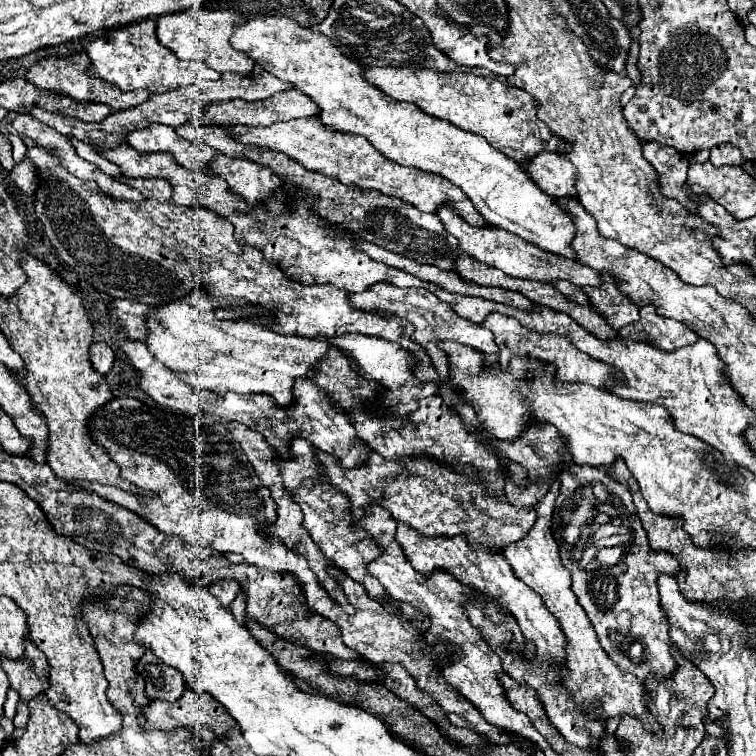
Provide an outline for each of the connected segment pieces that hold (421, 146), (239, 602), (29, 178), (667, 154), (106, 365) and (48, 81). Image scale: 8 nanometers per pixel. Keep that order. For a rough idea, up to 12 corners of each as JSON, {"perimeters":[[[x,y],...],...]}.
{"perimeters":[[[283,15],[231,45],[325,125],[449,179],[487,223],[573,259],[559,153],[521,163],[385,97],[329,37]],[[245,595],[231,603],[231,613],[235,621],[247,627],[245,615]],[[27,159],[13,167],[11,181],[31,197],[37,183]],[[651,143],[643,155],[659,175],[661,193],[689,213],[685,193],[689,159]],[[105,343],[89,347],[89,361],[99,373],[107,373],[115,353]],[[87,53],[45,57],[25,77],[75,101],[107,103],[113,111],[151,93],[121,93],[87,73]]]}

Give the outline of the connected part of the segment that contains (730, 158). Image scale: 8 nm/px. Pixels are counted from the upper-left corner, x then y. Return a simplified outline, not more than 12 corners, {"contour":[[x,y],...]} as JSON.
{"contour":[[733,145],[711,149],[713,165],[743,165],[745,157]]}

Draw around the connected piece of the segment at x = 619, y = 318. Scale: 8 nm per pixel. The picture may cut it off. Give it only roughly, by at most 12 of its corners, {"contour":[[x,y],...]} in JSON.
{"contour":[[585,287],[589,303],[617,331],[639,321],[639,307],[615,289]]}

